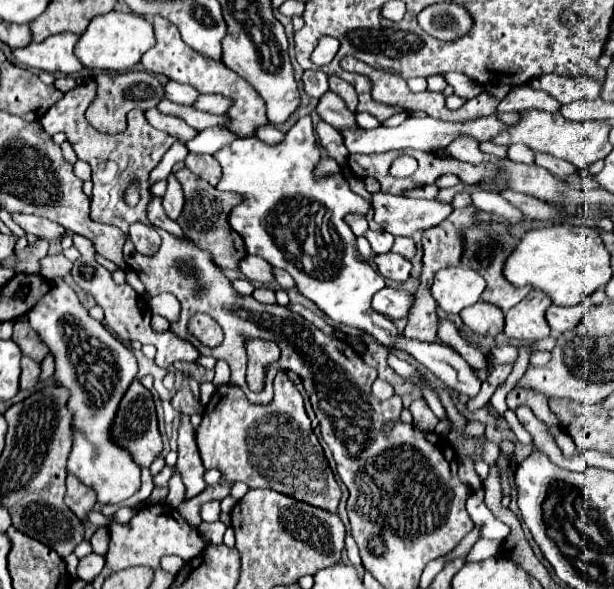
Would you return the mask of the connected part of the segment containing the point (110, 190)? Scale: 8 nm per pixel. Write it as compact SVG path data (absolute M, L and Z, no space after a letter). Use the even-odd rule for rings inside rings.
M81 84L69 90L59 104L51 106L49 112L43 116L41 126L47 134L51 130L61 130L67 136L67 142L73 146L79 160L87 160L93 168L93 196L91 196L91 218L99 220L103 224L115 224L125 234L129 234L129 224L143 222L149 226L147 214L145 214L145 194L151 194L149 188L149 172L161 162L161 156L173 146L175 138L153 128L143 110L131 110L127 114L127 130L121 134L101 134L97 132L85 118L85 110L97 96L97 84ZM139 180L141 186L141 200L137 206L125 206L123 192L133 182Z

